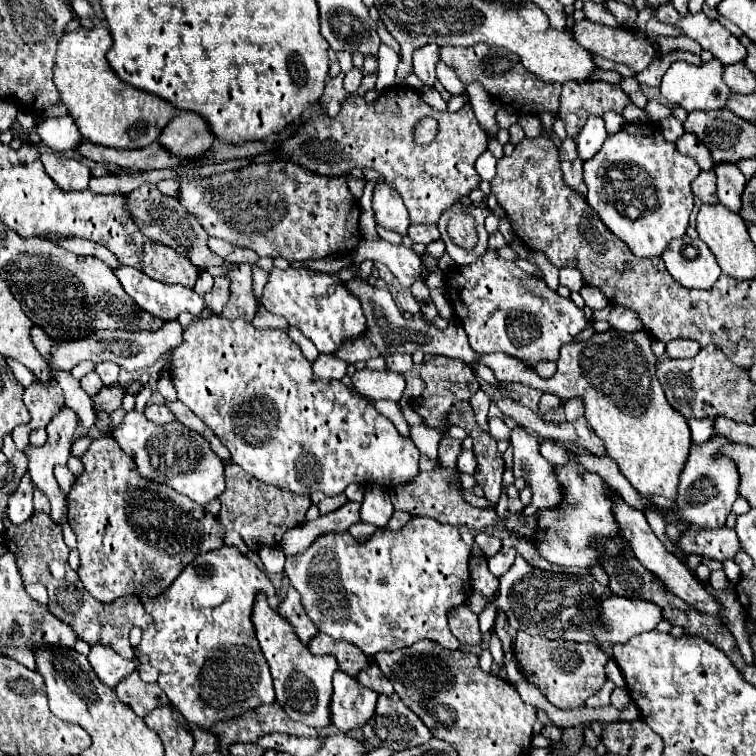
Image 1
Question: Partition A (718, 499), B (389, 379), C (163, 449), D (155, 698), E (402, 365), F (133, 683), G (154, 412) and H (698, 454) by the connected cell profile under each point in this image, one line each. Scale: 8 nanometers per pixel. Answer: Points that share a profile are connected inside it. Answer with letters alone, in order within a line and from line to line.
A H
B
C
D F
E
G

